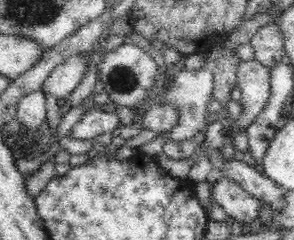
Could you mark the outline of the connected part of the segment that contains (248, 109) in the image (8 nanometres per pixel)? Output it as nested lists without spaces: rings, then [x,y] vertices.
[[[242,61],[237,72],[237,87],[241,90],[240,115],[231,120],[228,107],[222,107],[219,118],[225,124],[226,133],[234,137],[237,133],[247,131],[256,123],[260,113],[270,103],[272,71],[261,66],[258,61]]]

